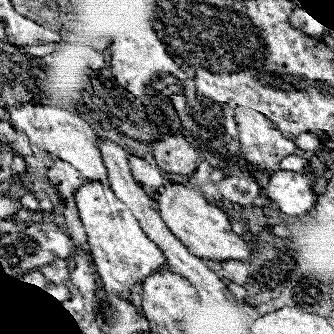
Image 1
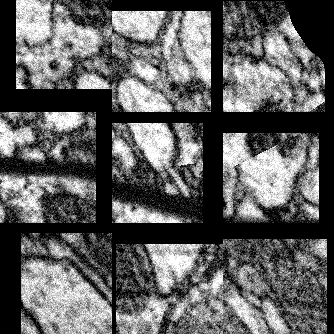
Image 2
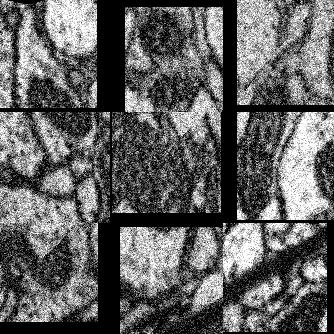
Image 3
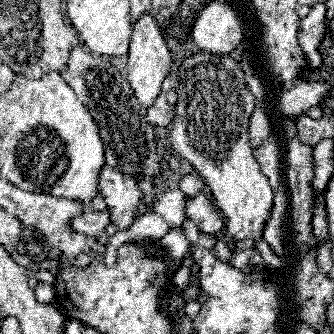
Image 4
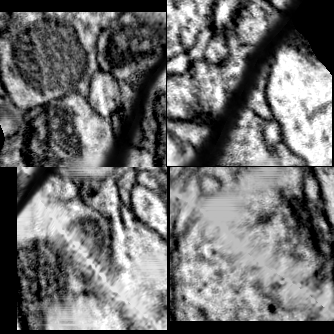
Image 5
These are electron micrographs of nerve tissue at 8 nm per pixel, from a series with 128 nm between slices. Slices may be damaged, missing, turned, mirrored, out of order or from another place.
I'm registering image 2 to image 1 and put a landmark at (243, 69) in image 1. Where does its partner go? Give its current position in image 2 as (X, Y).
(58, 181)

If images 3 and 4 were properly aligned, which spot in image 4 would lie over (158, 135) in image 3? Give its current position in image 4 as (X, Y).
(181, 88)

